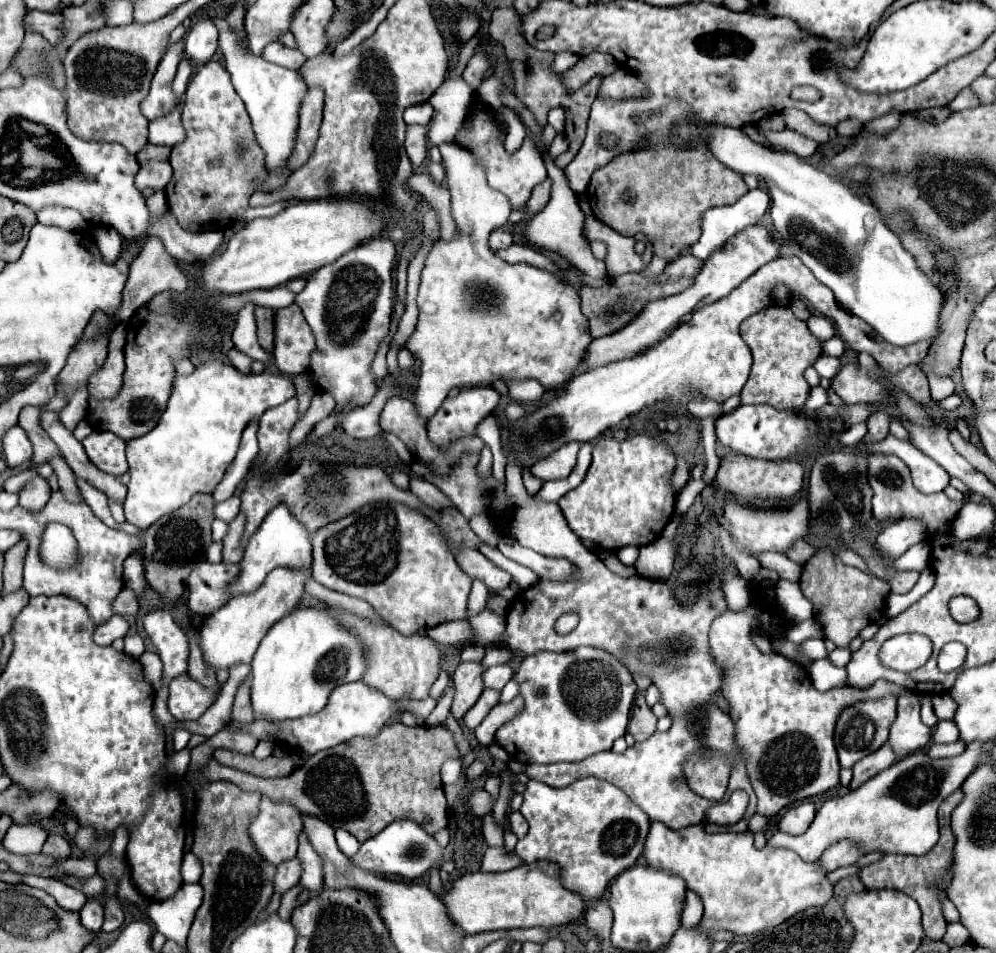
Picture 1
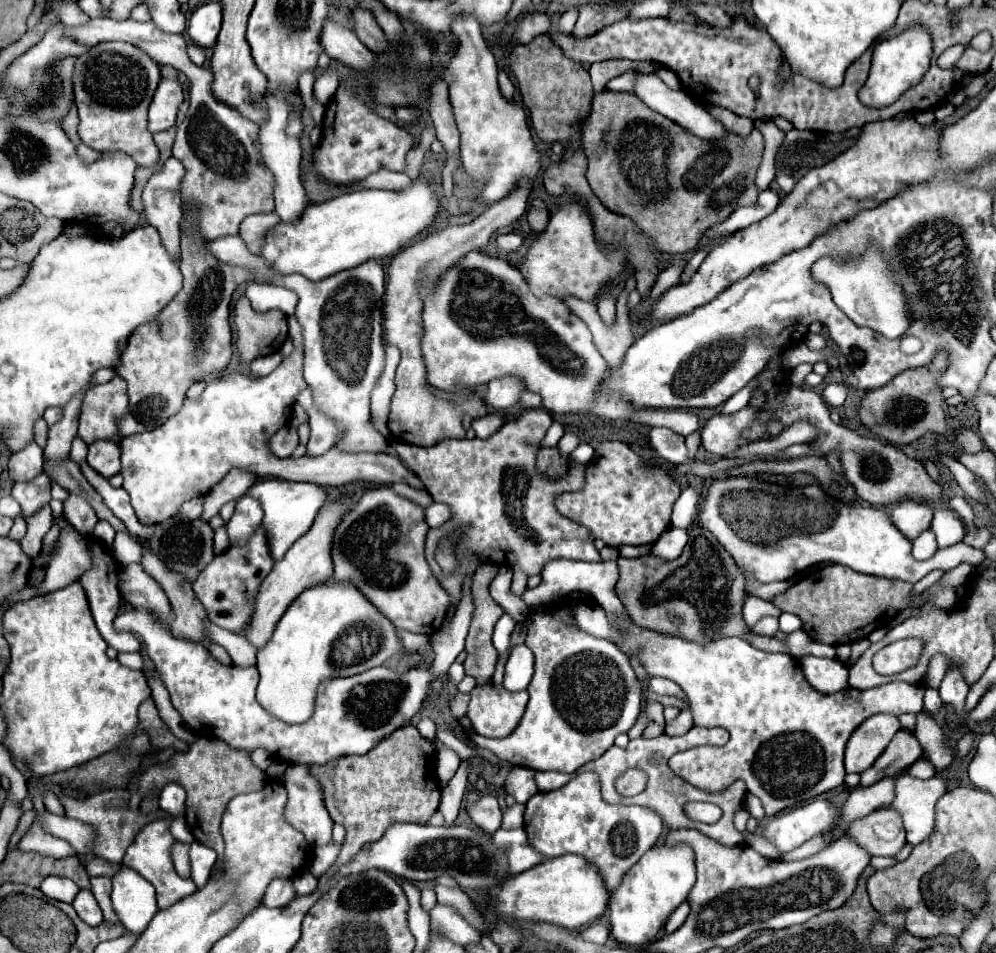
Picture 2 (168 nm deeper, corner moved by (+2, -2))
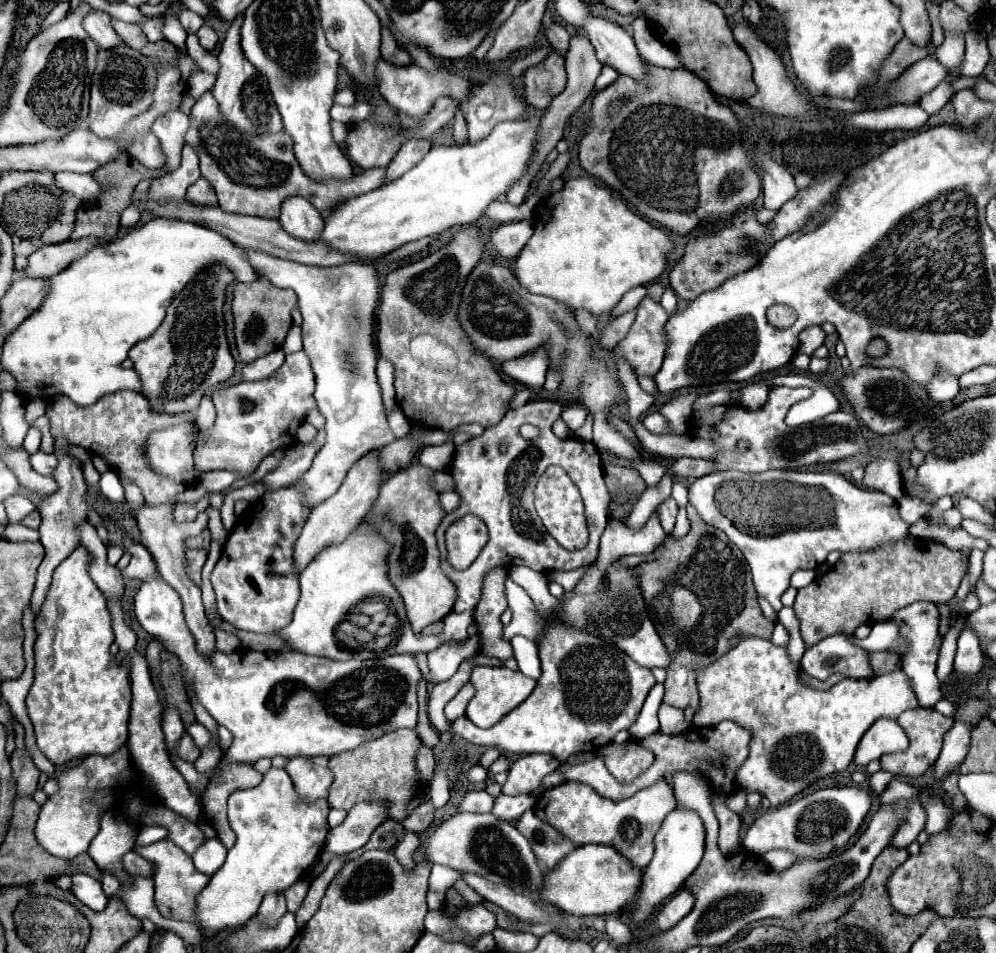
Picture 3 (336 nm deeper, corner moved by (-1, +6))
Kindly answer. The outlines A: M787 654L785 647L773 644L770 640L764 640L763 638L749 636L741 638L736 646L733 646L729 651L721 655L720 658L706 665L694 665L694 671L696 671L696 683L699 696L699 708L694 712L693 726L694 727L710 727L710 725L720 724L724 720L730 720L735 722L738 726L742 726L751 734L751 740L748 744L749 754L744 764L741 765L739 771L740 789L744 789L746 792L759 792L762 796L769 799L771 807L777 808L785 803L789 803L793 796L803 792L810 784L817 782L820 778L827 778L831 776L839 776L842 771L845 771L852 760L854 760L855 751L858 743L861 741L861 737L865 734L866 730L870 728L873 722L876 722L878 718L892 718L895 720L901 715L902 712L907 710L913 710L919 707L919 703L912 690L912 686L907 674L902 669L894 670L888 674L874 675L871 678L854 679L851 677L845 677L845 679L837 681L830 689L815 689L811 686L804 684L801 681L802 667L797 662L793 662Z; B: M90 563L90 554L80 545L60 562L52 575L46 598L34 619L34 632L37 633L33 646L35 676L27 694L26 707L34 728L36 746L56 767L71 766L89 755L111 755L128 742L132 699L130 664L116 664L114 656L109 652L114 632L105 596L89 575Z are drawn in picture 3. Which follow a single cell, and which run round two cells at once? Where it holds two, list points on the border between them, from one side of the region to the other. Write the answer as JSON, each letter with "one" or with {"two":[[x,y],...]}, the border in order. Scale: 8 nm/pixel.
{"A":"one","B":"one"}

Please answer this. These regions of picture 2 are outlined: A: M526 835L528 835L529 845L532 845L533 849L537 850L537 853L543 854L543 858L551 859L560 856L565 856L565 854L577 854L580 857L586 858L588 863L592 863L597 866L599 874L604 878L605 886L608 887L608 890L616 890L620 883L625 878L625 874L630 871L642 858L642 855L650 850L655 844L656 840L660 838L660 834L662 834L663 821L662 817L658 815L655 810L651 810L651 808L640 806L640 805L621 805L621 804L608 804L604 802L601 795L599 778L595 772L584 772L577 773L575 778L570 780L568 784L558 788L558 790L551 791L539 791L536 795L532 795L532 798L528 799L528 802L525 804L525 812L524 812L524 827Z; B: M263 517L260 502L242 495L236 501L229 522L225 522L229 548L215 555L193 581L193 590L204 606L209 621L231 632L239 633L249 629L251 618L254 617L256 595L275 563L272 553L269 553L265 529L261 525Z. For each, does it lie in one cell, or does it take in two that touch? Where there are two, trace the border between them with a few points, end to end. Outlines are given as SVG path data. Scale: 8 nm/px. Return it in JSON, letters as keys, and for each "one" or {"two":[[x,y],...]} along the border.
{"A":"one","B":{"two":[[261,528],[257,528],[242,544],[230,545]]}}

